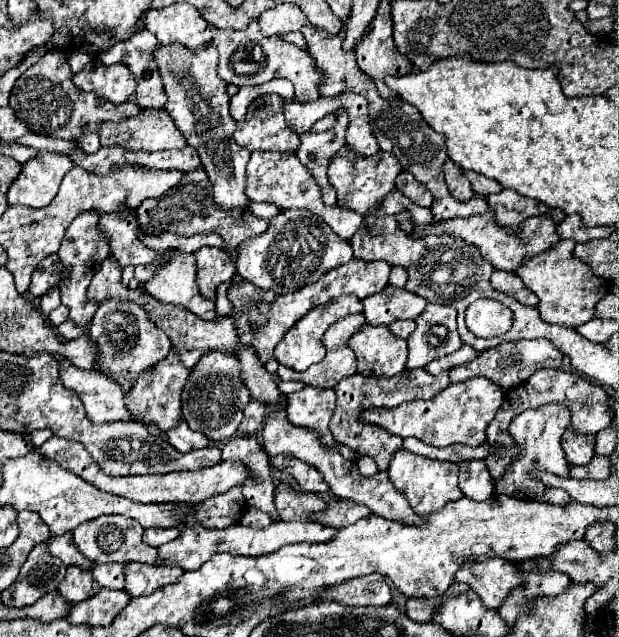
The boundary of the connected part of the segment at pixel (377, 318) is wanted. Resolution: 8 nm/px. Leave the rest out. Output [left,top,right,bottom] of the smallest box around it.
[361,284,427,326]

